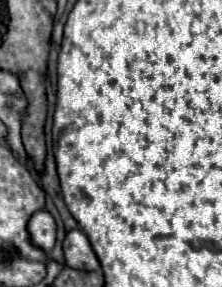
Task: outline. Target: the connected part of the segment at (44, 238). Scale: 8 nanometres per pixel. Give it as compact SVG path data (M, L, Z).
M47 210L35 212L31 220L27 222L27 232L31 238L31 244L49 252L55 246L55 220Z

